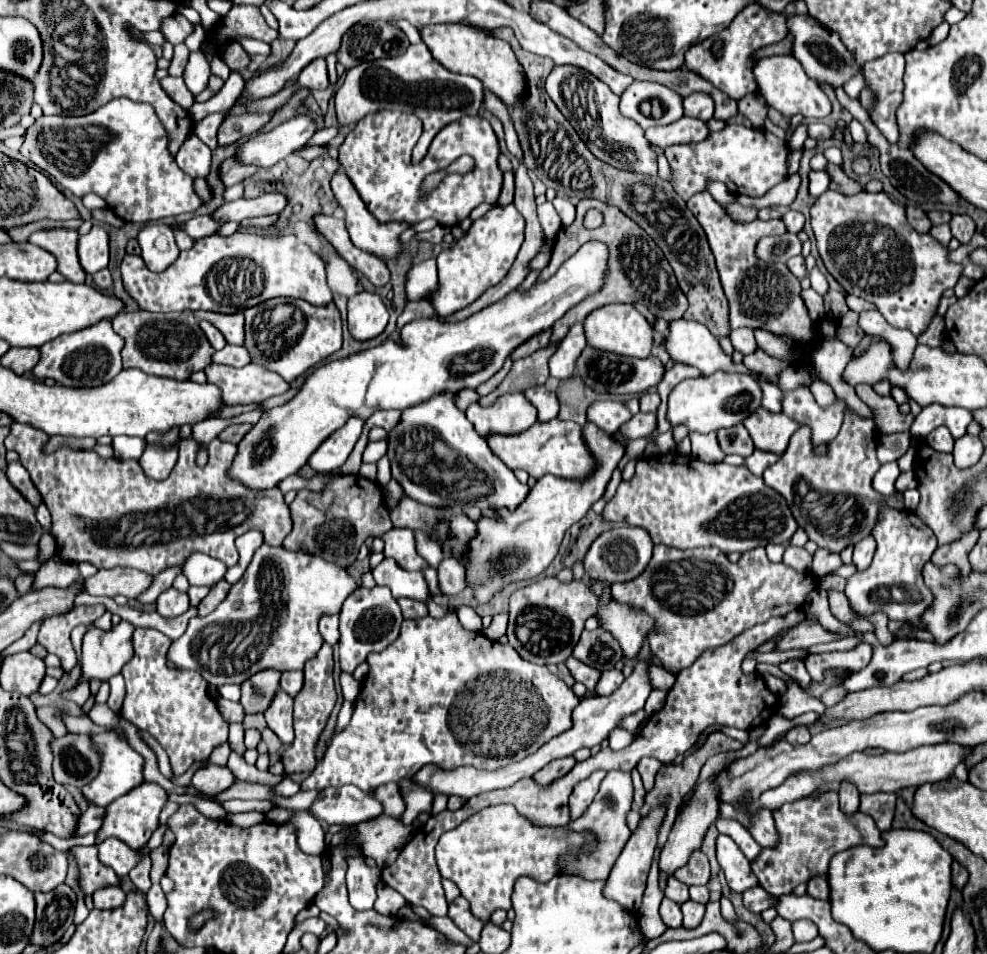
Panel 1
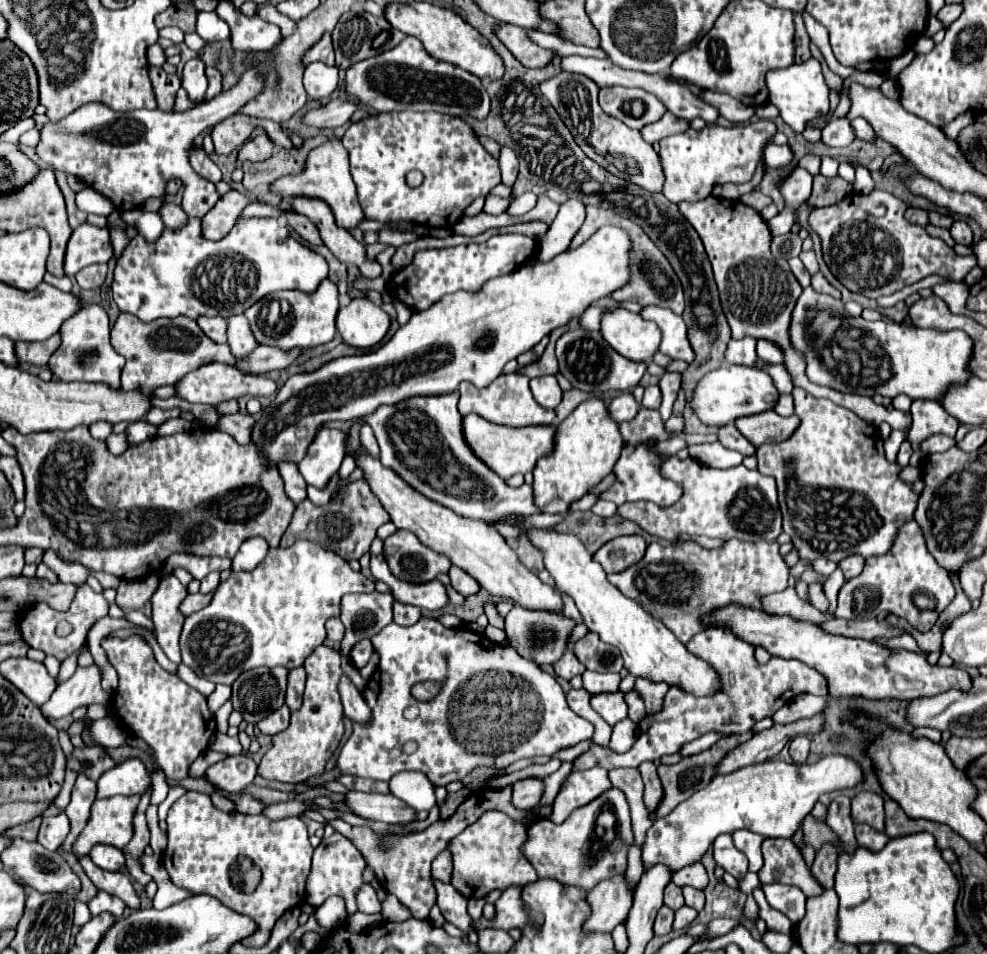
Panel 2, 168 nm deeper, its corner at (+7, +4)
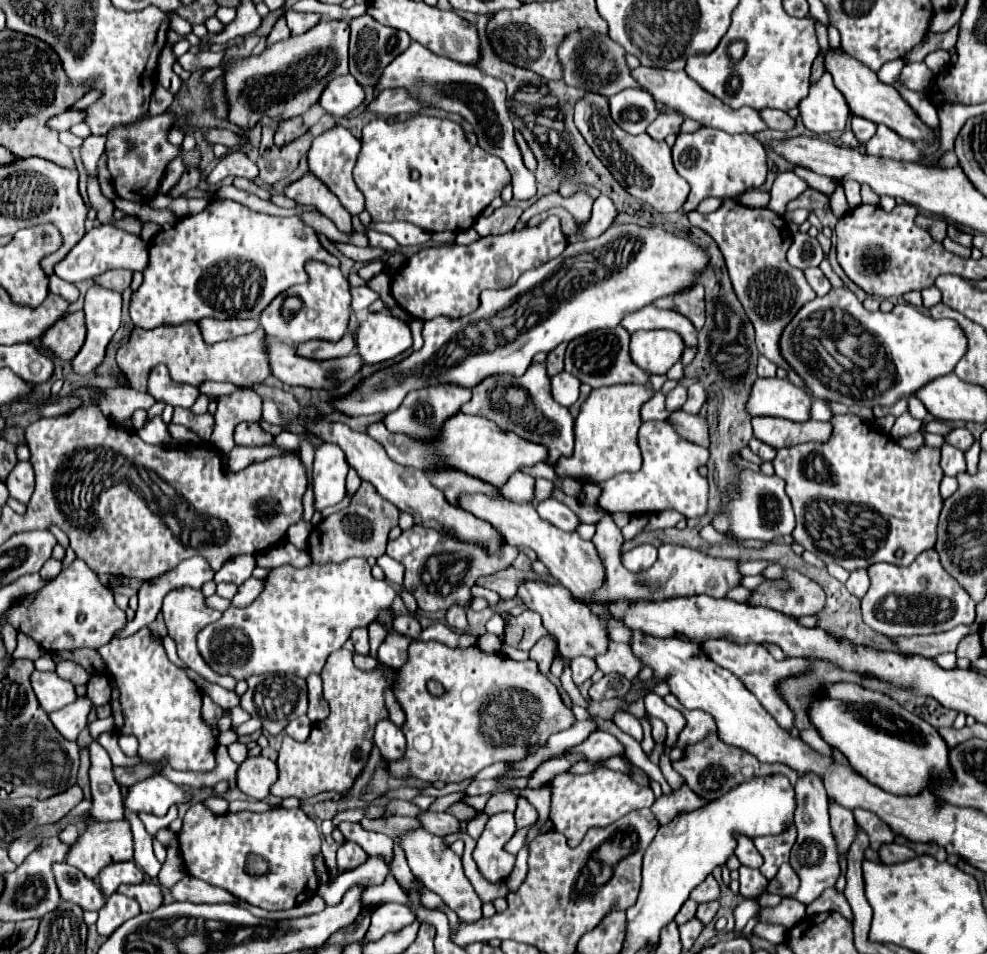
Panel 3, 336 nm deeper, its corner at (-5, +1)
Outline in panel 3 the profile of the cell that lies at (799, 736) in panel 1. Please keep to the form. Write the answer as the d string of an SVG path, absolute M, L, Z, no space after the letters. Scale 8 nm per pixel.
M812 772L802 774L796 782L796 800L798 800L798 808L794 814L794 824L798 830L798 840L792 846L790 864L800 876L800 888L794 896L788 896L788 898L798 900L804 906L808 906L826 888L836 884L836 878L840 876L840 864L838 864L838 854L836 854L836 842L832 838L830 824L828 824L828 794L824 790L822 778Z

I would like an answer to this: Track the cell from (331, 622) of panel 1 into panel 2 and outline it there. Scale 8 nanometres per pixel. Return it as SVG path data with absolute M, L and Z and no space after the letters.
M332 617L328 621L328 641L338 645L340 639L344 639L344 625L342 625L342 621L338 617Z

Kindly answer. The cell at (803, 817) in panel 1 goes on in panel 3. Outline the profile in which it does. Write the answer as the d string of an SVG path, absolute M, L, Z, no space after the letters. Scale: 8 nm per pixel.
M896 842L892 844L884 844L880 846L878 850L878 856L884 864L896 864L896 862L904 862L904 860L910 860L914 856L914 850L908 848L908 846L900 846Z

